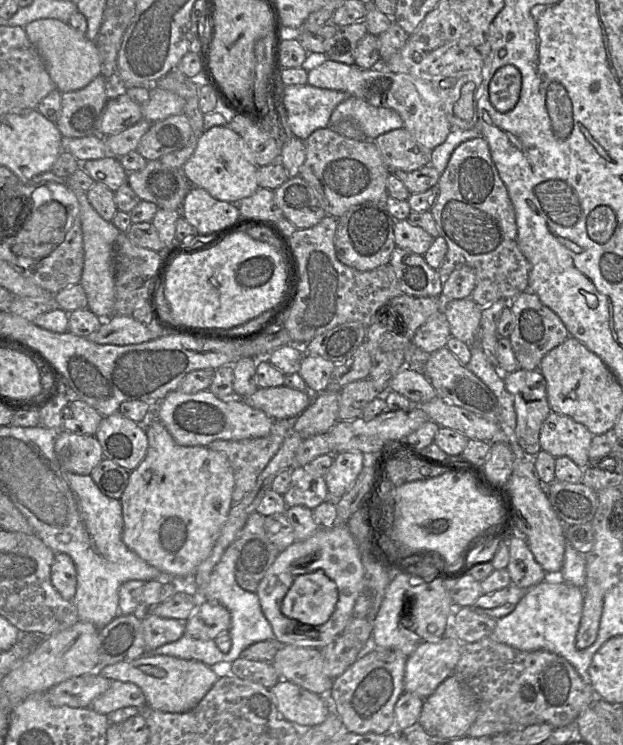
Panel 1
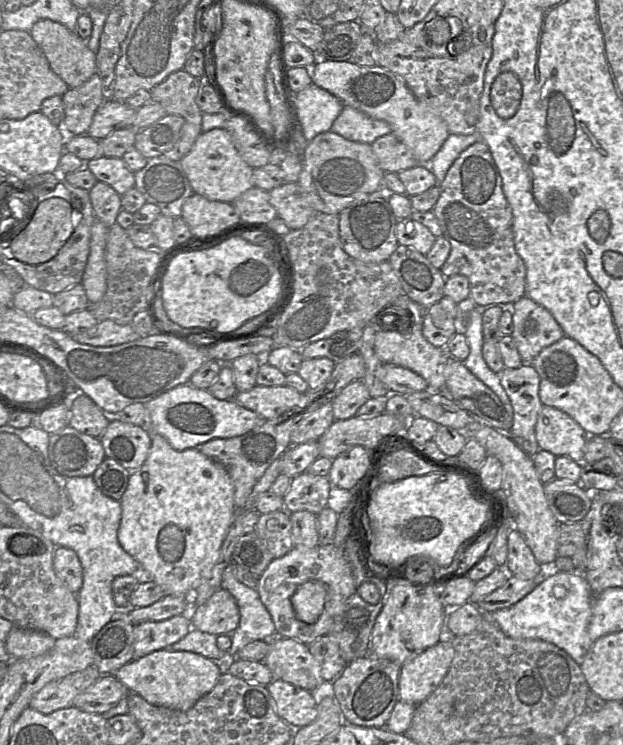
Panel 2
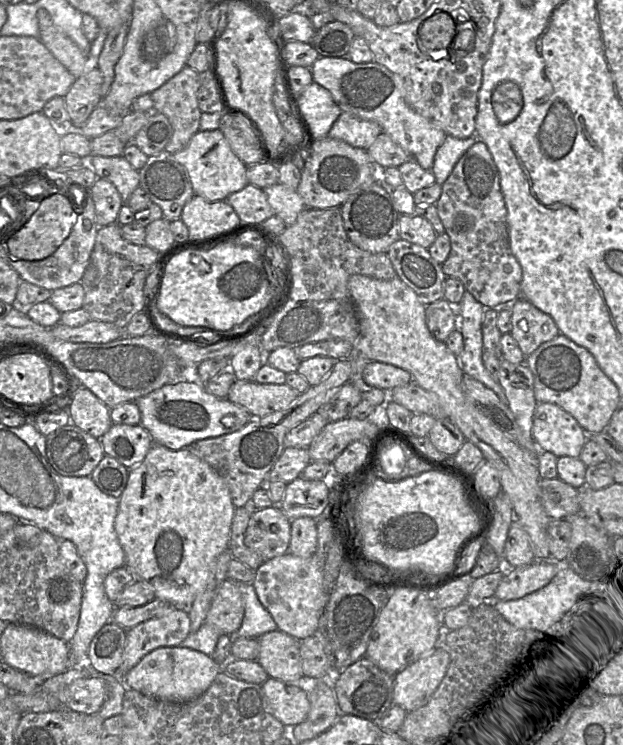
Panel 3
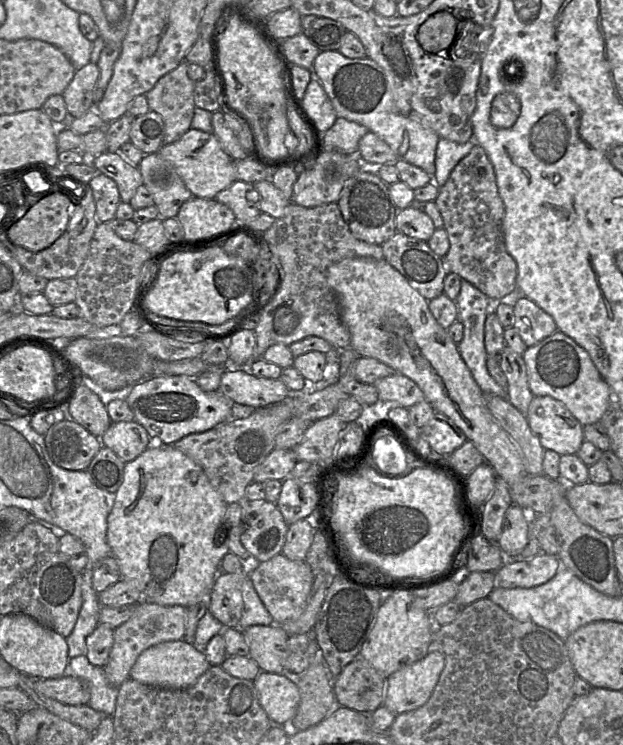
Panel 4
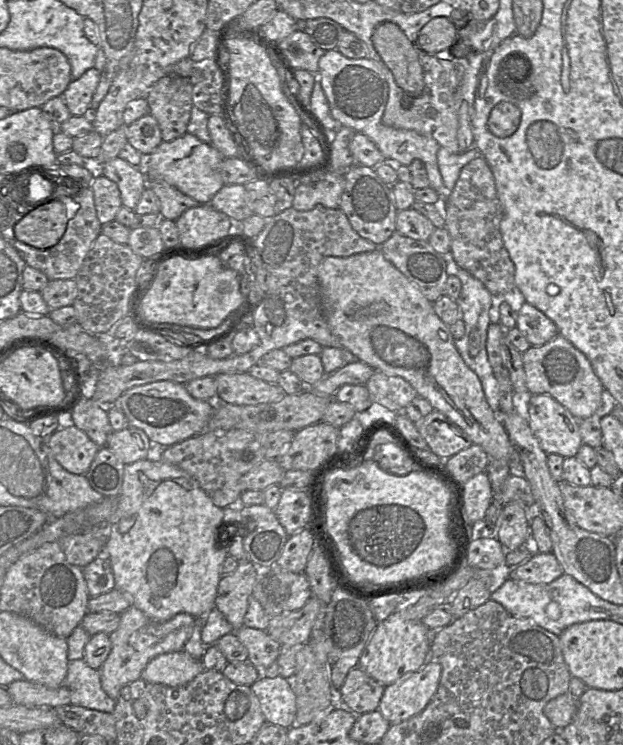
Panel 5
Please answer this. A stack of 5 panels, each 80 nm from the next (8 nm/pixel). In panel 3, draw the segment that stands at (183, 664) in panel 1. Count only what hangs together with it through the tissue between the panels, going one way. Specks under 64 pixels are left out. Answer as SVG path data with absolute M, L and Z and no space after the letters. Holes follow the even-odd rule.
M161 647L144 656L123 677L127 688L172 703L187 703L201 696L212 684L221 666L212 657L184 647Z

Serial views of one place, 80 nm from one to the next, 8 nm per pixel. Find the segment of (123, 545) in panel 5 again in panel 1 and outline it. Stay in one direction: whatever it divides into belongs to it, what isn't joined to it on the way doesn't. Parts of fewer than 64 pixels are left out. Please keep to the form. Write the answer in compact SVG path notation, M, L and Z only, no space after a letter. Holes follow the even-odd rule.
M150 417L144 424L148 449L144 460L130 472L121 498L124 544L148 564L168 576L192 578L198 566L211 554L233 506L234 474L225 454L206 446L176 443L163 423Z

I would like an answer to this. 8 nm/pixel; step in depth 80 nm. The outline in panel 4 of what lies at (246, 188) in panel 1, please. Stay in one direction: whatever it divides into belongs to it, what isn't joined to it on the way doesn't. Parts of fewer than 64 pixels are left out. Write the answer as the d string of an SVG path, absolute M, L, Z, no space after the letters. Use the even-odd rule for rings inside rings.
M190 128L180 139L163 144L158 153L169 162L193 196L214 199L236 179L235 161L224 152L213 133Z

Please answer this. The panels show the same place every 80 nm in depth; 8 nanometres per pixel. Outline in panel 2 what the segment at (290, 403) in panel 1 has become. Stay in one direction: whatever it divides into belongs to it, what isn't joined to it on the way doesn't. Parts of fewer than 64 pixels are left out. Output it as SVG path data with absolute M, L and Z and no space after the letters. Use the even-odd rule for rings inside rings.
M255 385L246 392L237 392L233 400L258 414L262 419L274 419L301 403L302 395L289 386L266 387Z

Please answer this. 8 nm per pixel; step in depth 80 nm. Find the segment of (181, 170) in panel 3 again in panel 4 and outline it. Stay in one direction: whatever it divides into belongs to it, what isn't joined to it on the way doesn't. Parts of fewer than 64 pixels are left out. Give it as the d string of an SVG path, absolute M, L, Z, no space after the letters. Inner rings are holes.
M157 152L145 155L138 165L143 185L152 194L160 219L176 218L181 206L193 197L173 166Z

